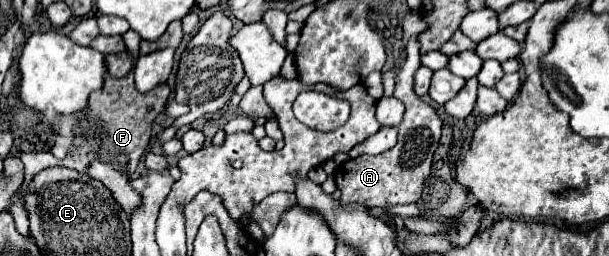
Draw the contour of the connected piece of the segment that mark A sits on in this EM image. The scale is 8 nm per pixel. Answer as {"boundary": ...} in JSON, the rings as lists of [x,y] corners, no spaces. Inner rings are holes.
{"boundary":[[[417,36],[409,38],[405,50],[407,50],[407,60],[395,78],[395,98],[399,98],[405,104],[403,120],[397,126],[399,128],[397,144],[391,150],[377,156],[365,154],[359,158],[349,158],[337,168],[335,180],[337,180],[337,188],[341,190],[343,204],[357,202],[365,208],[371,208],[371,206],[385,208],[385,206],[395,206],[395,204],[417,202],[423,194],[425,180],[431,172],[431,158],[441,138],[441,120],[437,112],[413,92],[413,74],[421,66],[419,64],[421,52],[419,52]]]}

